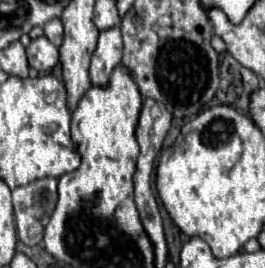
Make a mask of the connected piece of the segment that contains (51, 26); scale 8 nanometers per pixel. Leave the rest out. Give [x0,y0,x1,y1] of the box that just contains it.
[43,19,63,47]

